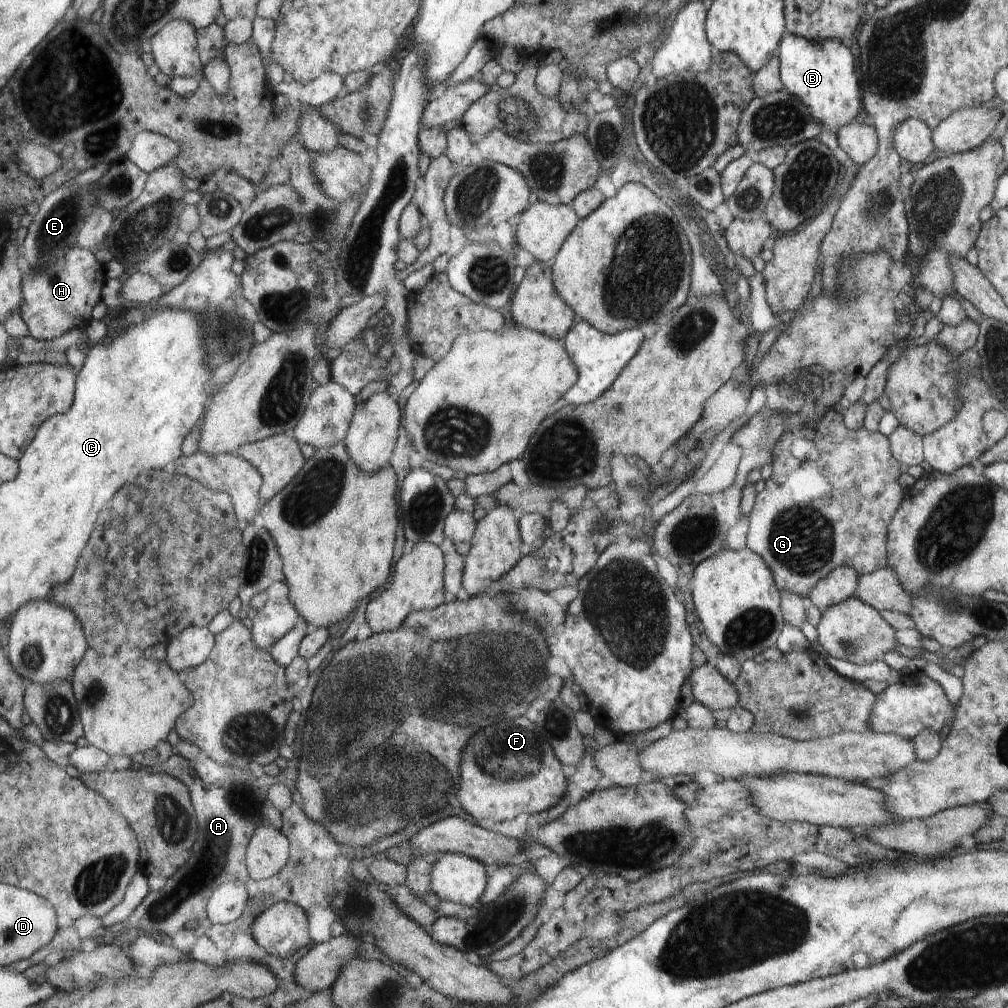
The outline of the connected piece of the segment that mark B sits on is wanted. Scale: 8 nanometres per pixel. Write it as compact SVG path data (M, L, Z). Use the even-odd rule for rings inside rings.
M785 34L778 49L779 75L783 88L797 96L822 125L822 132L837 132L852 123L860 112L861 86L854 74L854 58L844 43L836 40L806 40Z

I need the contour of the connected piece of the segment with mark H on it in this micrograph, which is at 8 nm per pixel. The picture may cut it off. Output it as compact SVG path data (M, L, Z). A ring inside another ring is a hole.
M74 246L63 259L39 267L34 273L24 276L20 315L30 330L29 336L51 341L75 328L84 329L90 322L90 312L98 304L100 290L104 286L102 282L106 280L104 268L98 264L94 255L89 250Z

